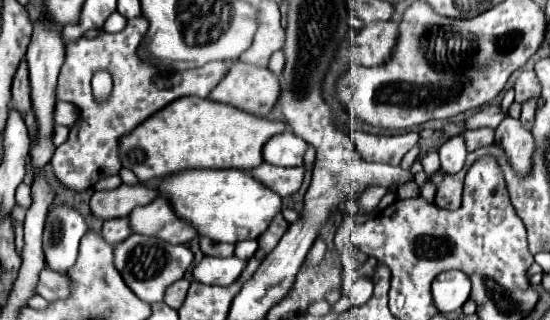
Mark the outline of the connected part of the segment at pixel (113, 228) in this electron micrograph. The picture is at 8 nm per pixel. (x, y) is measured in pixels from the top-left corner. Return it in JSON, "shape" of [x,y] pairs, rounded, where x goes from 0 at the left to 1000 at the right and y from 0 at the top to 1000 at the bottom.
{"shape":[[[220,678],[220,684],[198,684],[187,697],[187,741],[195,759],[213,766],[220,753],[227,753],[238,734],[238,709],[235,709],[235,684]]]}

